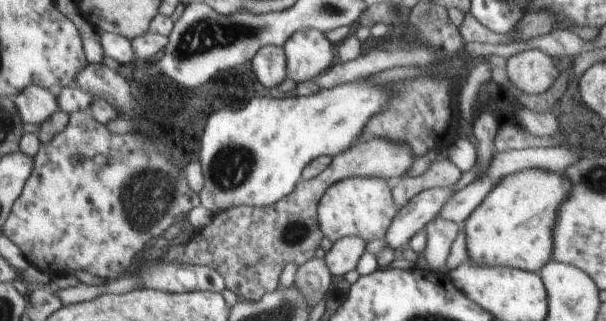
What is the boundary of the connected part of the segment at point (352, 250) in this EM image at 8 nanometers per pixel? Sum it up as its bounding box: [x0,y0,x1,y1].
[325,235,367,278]

